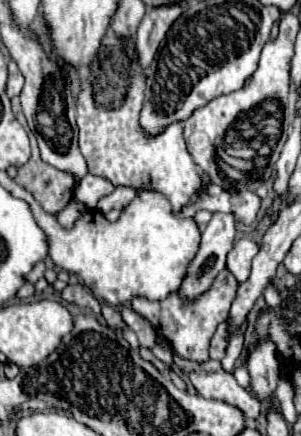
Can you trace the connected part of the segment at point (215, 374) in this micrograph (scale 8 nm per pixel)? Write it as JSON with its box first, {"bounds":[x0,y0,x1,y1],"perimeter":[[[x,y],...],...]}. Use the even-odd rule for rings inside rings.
{"bounds":[174,355,260,419],"perimeter":[[[174,355],[174,365],[180,367],[188,375],[190,383],[202,397],[222,399],[222,401],[242,409],[242,413],[248,419],[256,419],[260,415],[258,399],[254,399],[246,389],[242,389],[238,385],[238,381],[234,379],[234,375],[222,369],[220,361],[192,363],[192,361],[186,361],[186,359]]]}

